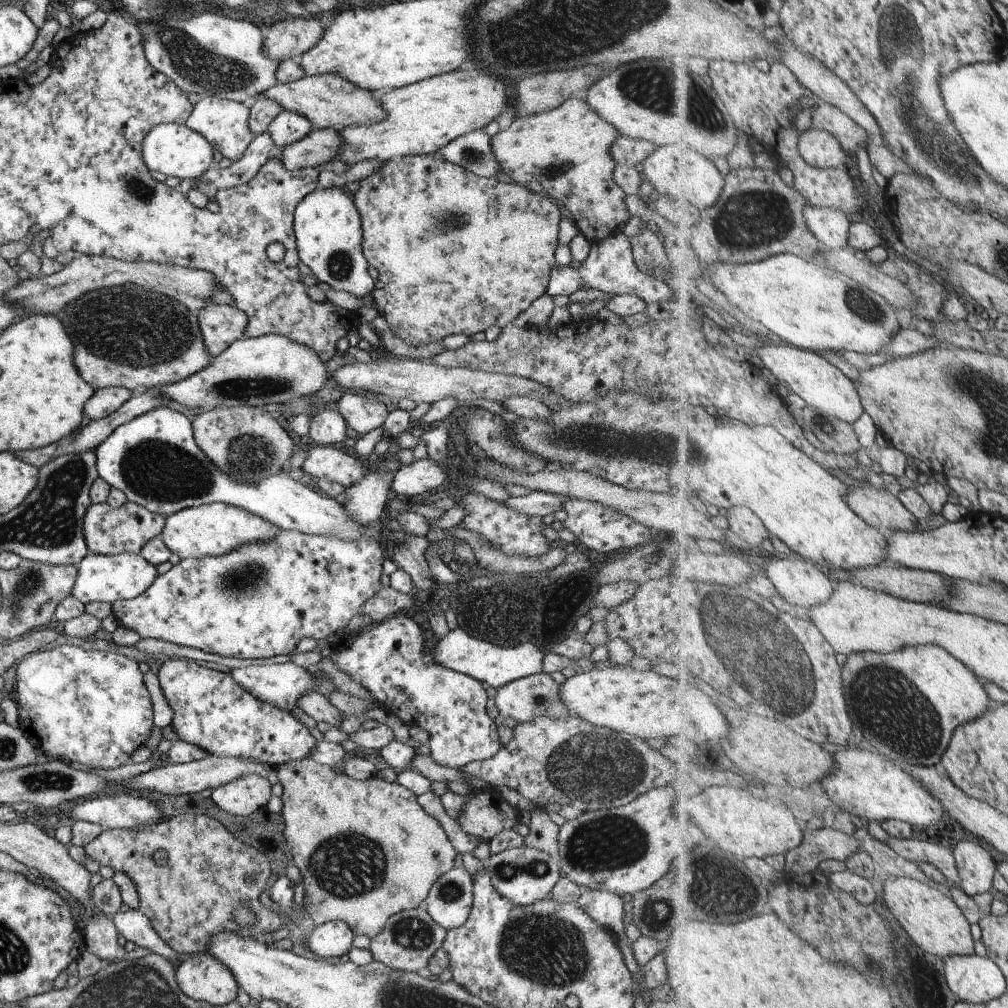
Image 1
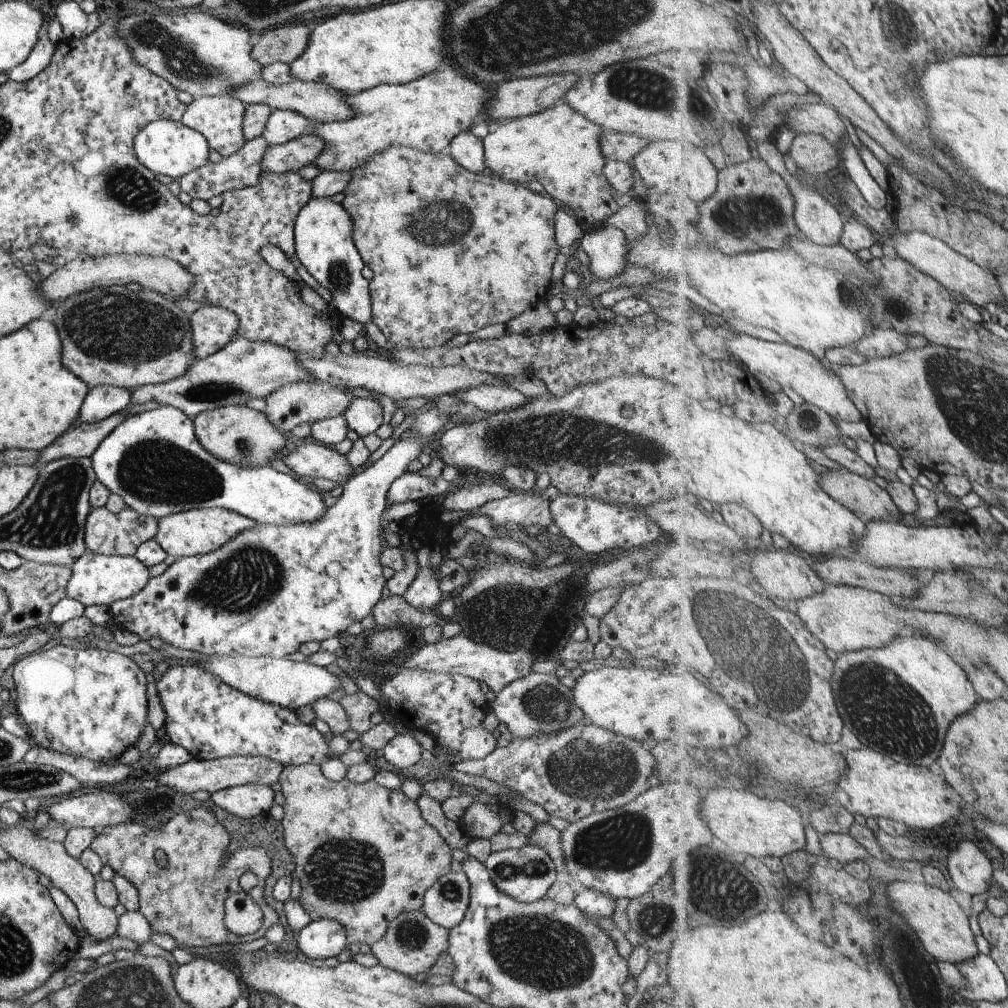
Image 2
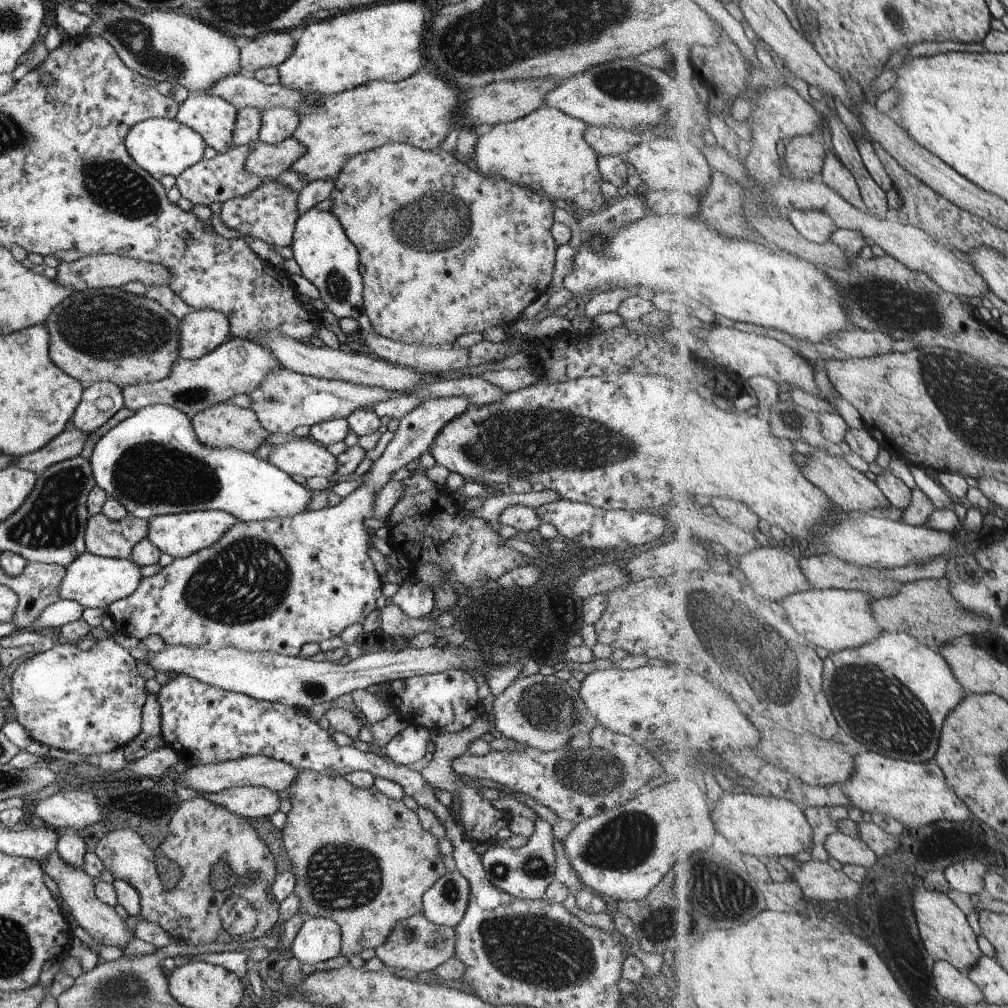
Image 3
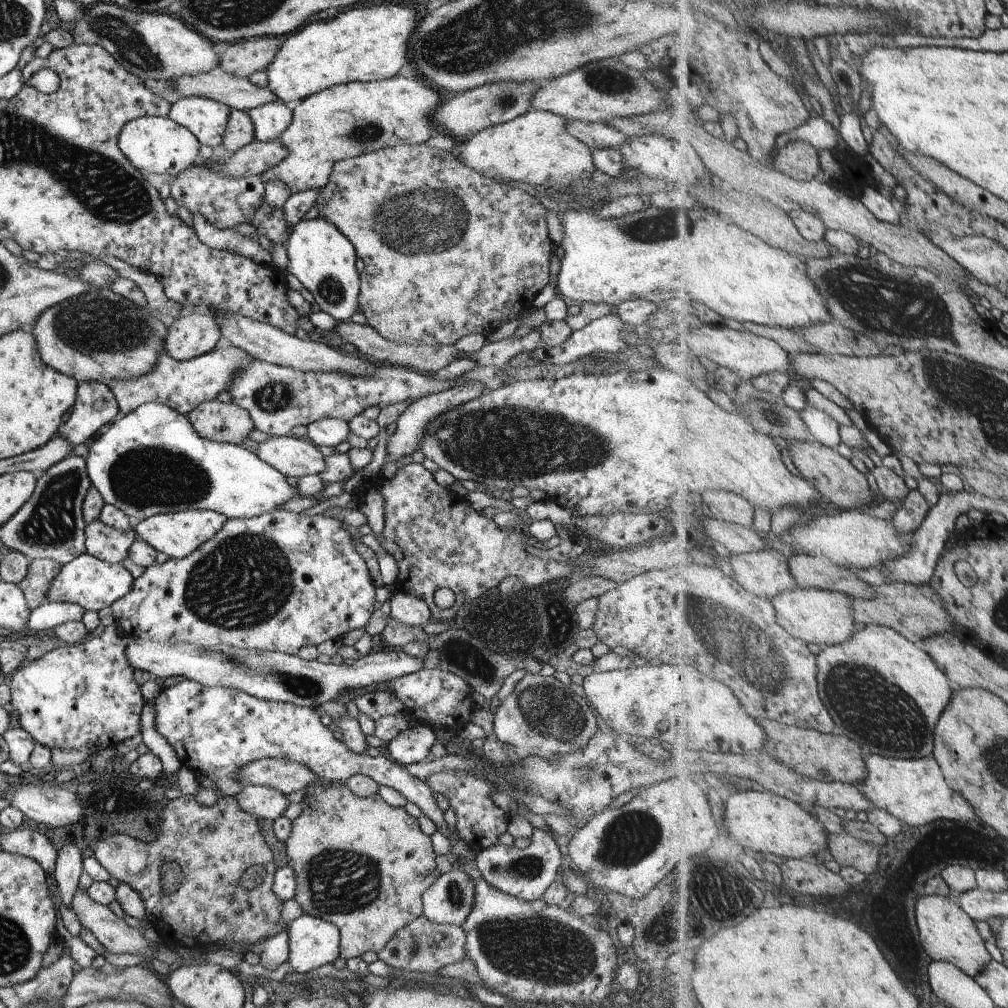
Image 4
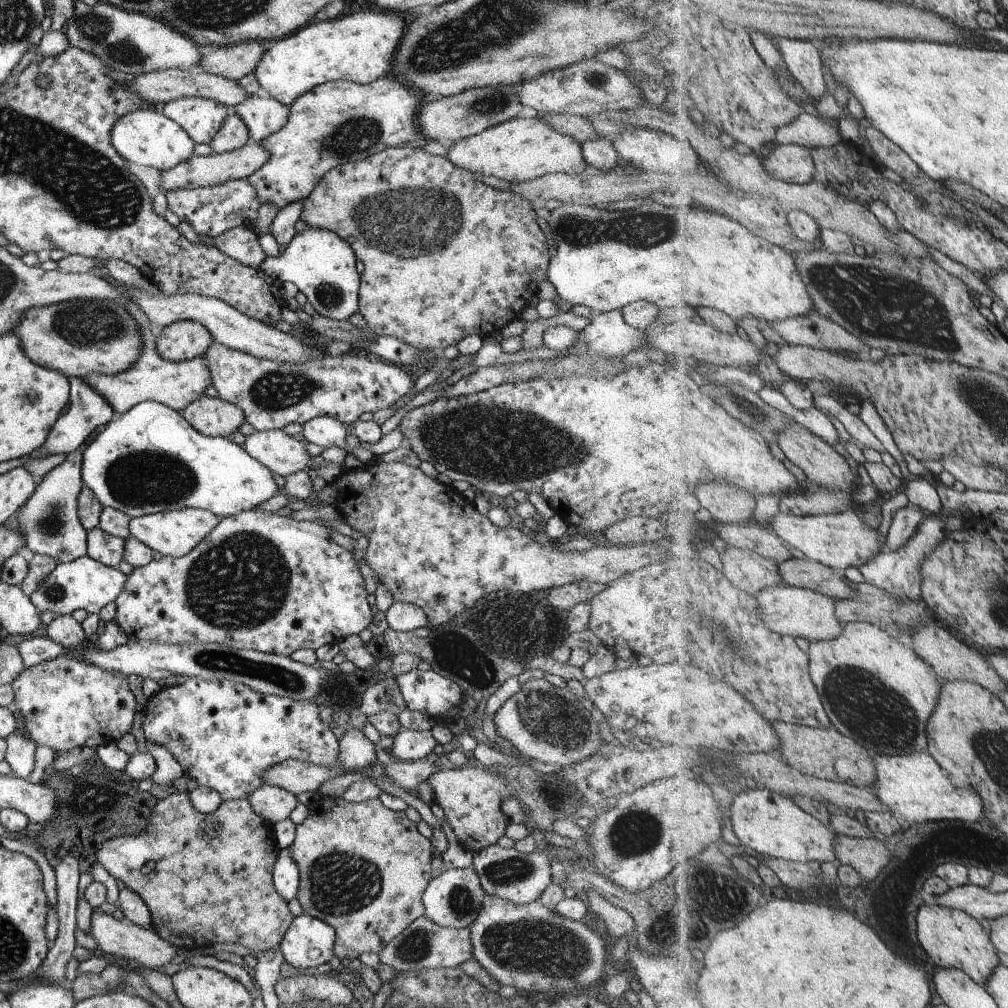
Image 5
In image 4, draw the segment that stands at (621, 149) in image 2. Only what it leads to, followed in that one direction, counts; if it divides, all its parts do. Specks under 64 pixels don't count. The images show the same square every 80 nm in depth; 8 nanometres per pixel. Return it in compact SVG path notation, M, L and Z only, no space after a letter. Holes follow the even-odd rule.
M566 120L567 132L590 149L617 149L627 138L615 127L605 123L586 123L583 121Z

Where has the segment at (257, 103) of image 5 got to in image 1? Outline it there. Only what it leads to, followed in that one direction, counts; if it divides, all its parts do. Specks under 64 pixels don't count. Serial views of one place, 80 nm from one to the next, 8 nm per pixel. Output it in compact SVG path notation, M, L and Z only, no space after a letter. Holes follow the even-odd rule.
M281 110L269 122L266 133L269 134L275 148L281 148L301 140L312 130L312 125L303 116L292 111Z

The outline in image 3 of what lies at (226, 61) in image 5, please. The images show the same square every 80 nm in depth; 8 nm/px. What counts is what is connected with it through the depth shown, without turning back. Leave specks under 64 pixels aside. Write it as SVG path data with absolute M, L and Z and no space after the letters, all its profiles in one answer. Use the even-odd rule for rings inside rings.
M265 32L239 48L239 72L253 74L259 68L277 66L293 52L295 32Z

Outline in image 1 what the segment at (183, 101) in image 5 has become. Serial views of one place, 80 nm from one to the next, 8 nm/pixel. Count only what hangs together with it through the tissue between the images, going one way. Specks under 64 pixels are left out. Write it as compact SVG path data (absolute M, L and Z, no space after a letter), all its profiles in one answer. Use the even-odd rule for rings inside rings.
M215 95L204 96L193 105L190 115L184 122L187 128L198 132L205 137L207 142L216 148L228 160L235 162L241 158L241 154L247 148L247 144L253 140L249 126L247 126L247 116L249 110L245 103L239 103L230 99L224 99Z

